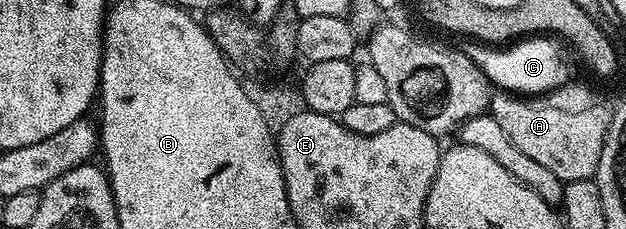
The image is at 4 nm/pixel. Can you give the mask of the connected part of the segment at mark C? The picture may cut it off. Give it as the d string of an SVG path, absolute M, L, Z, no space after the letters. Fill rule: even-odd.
M535 35L530 39L519 39L506 47L488 47L482 43L466 46L467 58L485 74L492 86L516 95L546 95L562 89L571 77L571 69L563 53L547 35Z

